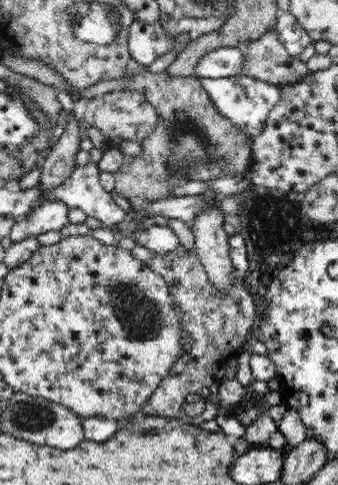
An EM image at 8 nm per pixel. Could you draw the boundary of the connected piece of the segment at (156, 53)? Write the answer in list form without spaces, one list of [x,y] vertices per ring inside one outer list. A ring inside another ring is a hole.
[[[134,20],[129,27],[128,52],[141,67],[150,66],[156,58],[165,55],[177,36],[168,36],[163,28],[163,20],[140,22]]]

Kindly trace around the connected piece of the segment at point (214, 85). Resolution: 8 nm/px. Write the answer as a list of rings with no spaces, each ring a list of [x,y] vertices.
[[[242,74],[226,78],[200,78],[200,82],[210,95],[218,113],[238,125],[240,131],[244,131],[246,137],[250,137],[250,141],[262,132],[267,116],[280,100],[279,85],[266,83]]]

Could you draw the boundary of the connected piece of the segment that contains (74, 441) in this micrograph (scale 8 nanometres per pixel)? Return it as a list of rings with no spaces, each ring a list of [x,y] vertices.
[[[13,393],[10,404],[1,413],[1,431],[14,438],[27,440],[37,445],[68,450],[76,448],[85,440],[81,417],[64,406],[30,396],[24,393]]]

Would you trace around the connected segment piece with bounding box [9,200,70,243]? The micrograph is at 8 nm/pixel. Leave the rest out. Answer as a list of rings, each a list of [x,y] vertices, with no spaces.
[[[57,200],[44,202],[25,218],[12,225],[9,234],[11,242],[17,243],[37,234],[52,232],[52,230],[58,232],[64,226],[69,226],[69,210],[66,204]]]

